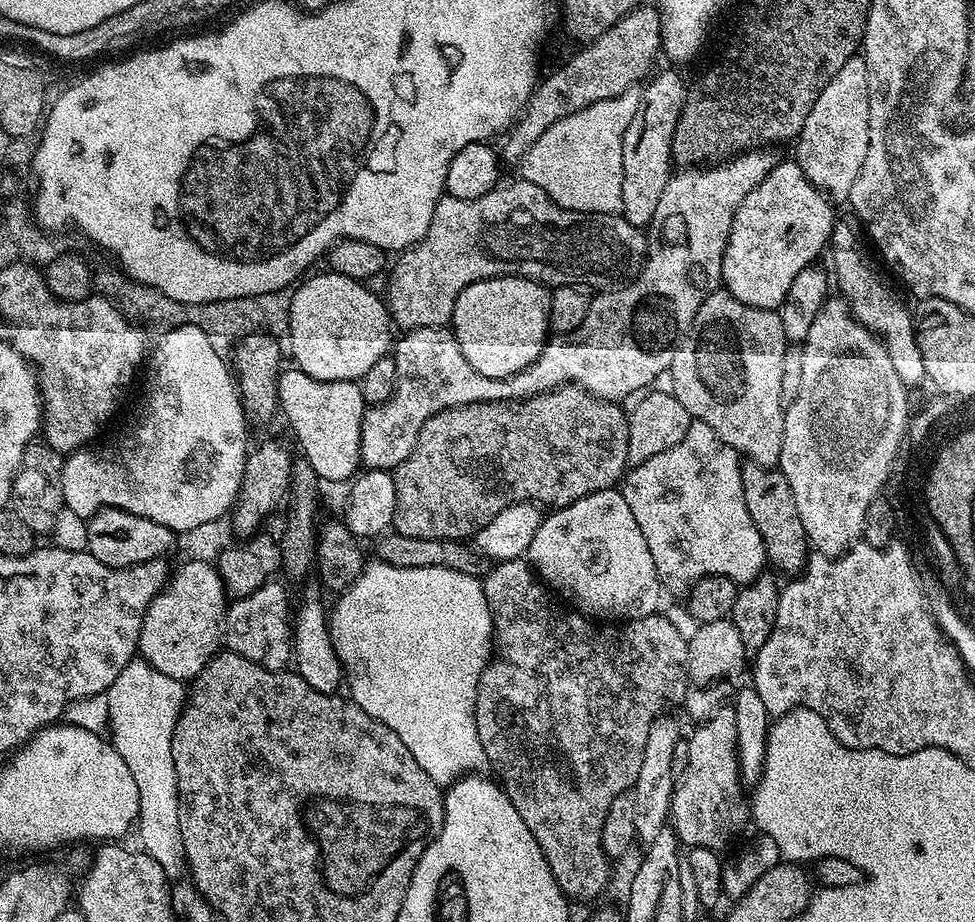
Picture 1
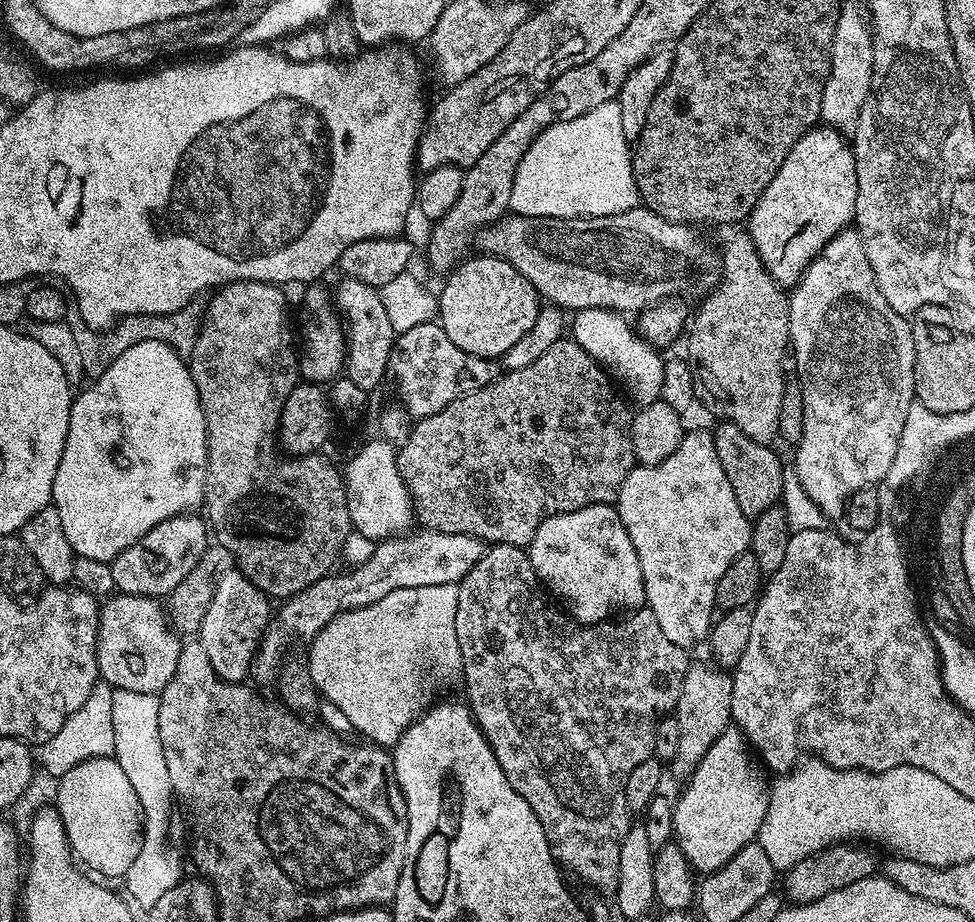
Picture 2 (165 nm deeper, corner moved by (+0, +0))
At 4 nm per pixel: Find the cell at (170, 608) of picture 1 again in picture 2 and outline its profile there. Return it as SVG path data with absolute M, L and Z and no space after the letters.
M112 594L100 604L100 634L96 637L96 667L98 676L103 683L112 685L116 690L134 690L135 692L150 692L158 694L165 686L166 682L170 682L170 678L174 674L174 670L178 666L178 658L180 657L181 637L174 631L169 623L169 617L166 615L165 609L160 608L161 601L151 596L129 596L123 594Z

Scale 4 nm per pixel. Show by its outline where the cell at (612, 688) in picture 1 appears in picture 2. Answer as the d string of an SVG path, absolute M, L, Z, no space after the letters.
M519 544L491 545L482 558L456 584L456 589L458 590L456 633L464 663L462 685L464 684L465 690L468 691L466 704L473 720L480 727L480 733L486 738L490 750L494 750L494 758L498 758L498 766L502 766L506 774L506 782L510 782L510 786L514 786L514 790L518 790L522 798L526 798L530 810L534 810L538 822L542 822L542 830L548 836L549 844L552 845L552 857L556 859L557 865L565 873L573 872L582 883L589 884L592 888L601 888L608 894L615 893L620 847L630 827L630 819L628 820L630 811L624 793L624 783L640 762L654 756L657 725L676 707L683 678L690 665L689 653L683 648L674 646L674 642L670 642L670 638L662 634L662 626L658 626L658 618L654 618L651 610L633 611L625 615L628 617L618 621L617 624L603 622L583 625L572 619L542 591L531 566L529 553Z

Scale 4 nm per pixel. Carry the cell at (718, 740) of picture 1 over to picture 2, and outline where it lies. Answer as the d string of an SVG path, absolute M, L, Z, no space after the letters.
M702 662L691 663L684 675L682 690L674 709L679 722L678 752L670 768L674 775L689 779L710 746L731 725L733 682L725 671L708 667Z

